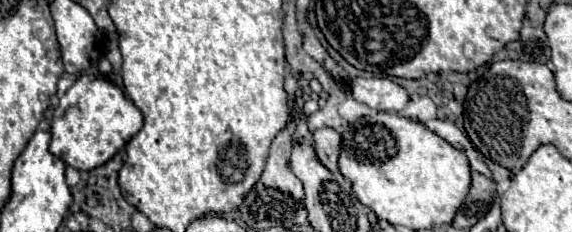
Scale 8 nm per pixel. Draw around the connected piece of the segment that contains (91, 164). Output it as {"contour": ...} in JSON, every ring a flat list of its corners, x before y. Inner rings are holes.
{"contour":[[83,75,75,85,59,99,59,105,51,121,51,139,55,157,63,159,69,167,79,171,91,171,107,163,121,147,129,143,133,135,143,127,143,115,135,103,109,79]]}

